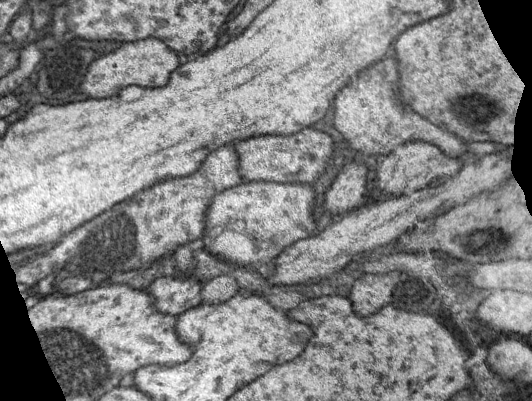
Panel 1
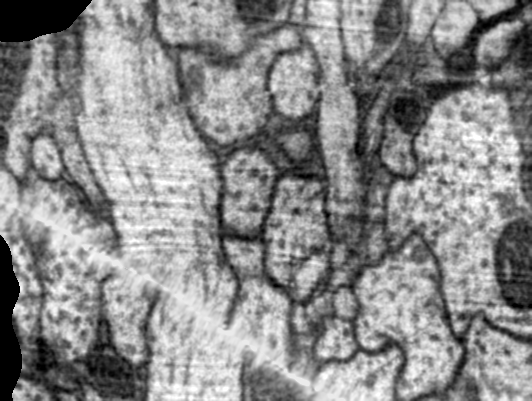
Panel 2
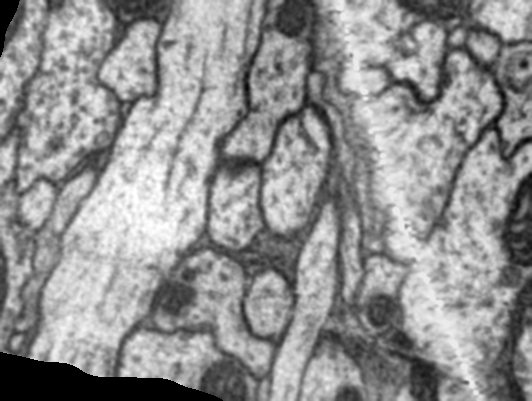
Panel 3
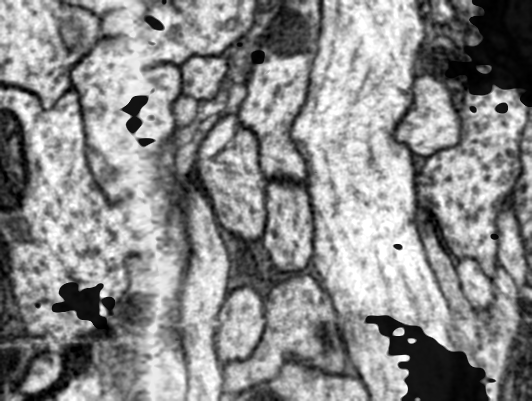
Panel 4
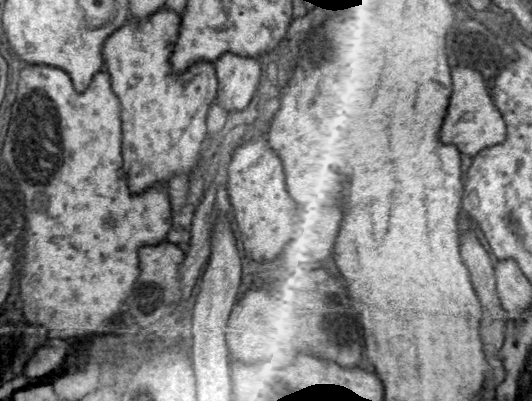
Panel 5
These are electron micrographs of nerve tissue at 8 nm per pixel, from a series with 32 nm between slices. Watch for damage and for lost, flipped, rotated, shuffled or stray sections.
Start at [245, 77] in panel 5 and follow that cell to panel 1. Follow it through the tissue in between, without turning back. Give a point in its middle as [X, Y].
[173, 296]

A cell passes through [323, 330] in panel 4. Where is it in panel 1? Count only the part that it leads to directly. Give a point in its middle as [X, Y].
[372, 118]

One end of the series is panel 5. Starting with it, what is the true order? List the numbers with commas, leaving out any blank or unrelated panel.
5, 3, 4, 2, 1

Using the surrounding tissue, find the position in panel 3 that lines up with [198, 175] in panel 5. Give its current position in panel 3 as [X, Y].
[359, 167]

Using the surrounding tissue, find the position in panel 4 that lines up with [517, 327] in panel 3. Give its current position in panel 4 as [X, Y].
[7, 281]

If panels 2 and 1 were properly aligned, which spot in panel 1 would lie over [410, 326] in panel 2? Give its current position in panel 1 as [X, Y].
[221, 354]

